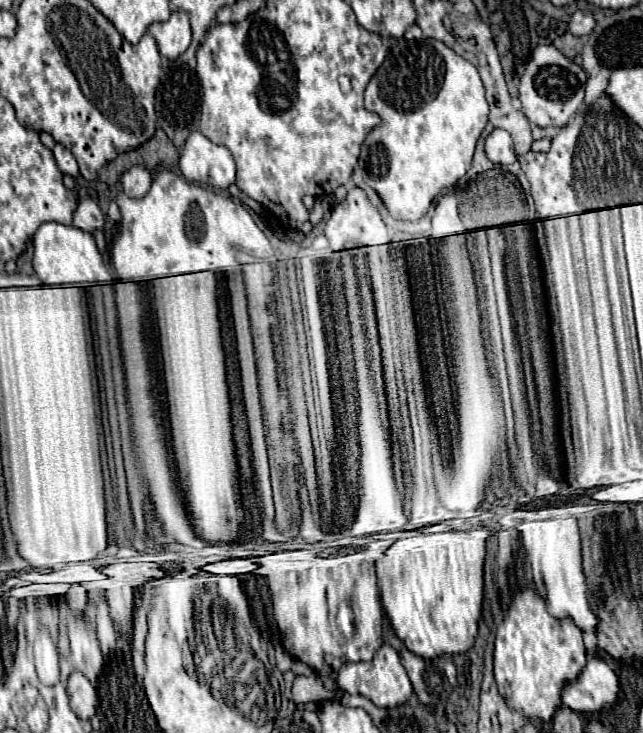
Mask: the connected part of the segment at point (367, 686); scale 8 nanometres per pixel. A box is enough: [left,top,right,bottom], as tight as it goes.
[360,643,412,707]

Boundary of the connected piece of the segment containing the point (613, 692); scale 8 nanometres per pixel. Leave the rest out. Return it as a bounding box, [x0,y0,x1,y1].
[562,659,618,713]

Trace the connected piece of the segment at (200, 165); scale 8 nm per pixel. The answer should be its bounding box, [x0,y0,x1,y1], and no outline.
[180,131,236,189]

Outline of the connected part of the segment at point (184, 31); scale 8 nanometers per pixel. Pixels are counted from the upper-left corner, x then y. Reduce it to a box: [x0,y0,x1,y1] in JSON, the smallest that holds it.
[148,11,192,59]

